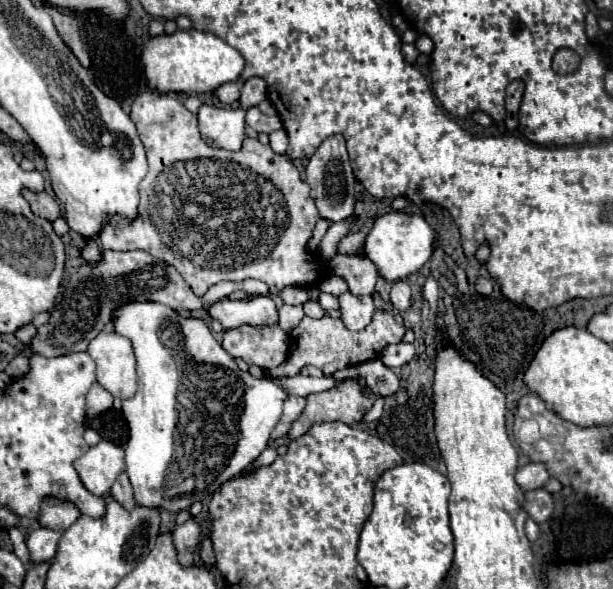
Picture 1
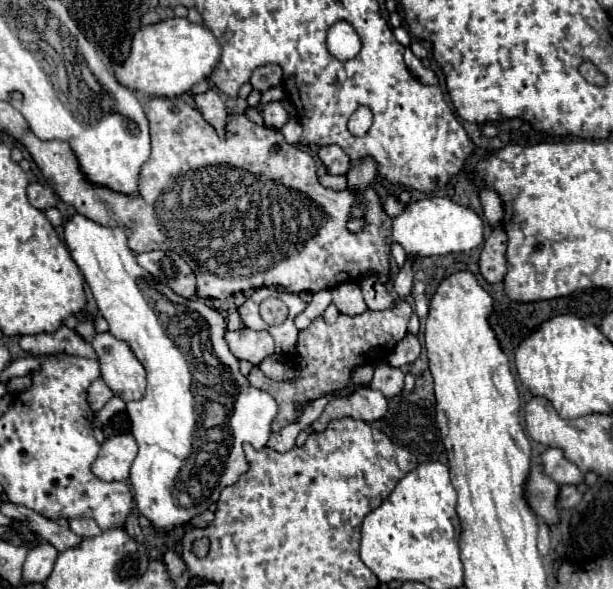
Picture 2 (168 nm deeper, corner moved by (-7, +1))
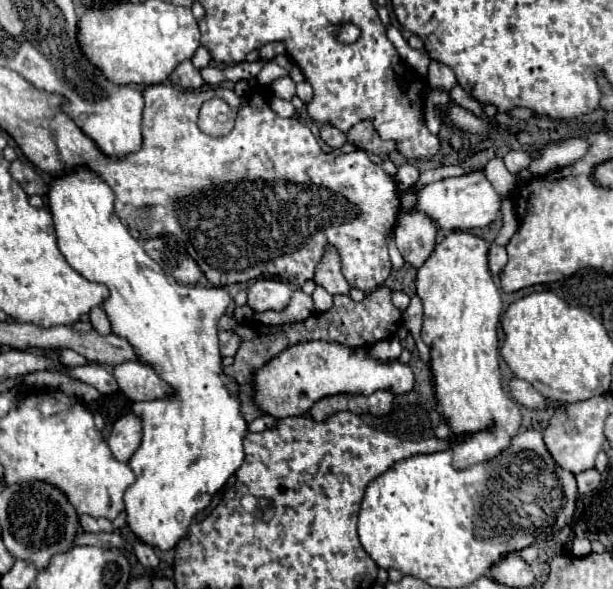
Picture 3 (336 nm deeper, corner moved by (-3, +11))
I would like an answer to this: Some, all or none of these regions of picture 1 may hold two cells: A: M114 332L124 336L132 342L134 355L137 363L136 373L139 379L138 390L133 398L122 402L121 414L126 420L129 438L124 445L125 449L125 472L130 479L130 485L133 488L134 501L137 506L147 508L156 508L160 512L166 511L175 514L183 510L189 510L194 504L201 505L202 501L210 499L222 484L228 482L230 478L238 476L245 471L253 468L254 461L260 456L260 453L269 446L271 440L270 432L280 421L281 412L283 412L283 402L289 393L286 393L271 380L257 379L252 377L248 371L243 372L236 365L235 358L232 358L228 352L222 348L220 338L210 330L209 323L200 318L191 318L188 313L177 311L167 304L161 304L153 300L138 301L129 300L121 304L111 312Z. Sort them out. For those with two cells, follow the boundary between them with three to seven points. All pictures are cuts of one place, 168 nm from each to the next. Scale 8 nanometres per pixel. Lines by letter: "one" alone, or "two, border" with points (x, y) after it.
A: one

